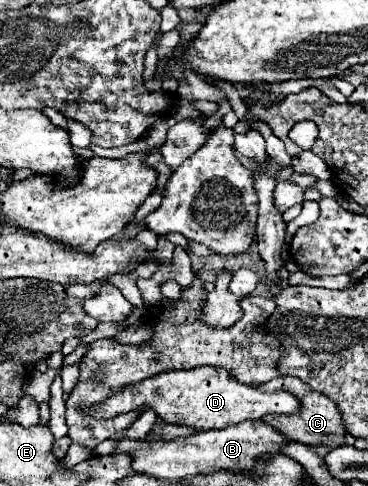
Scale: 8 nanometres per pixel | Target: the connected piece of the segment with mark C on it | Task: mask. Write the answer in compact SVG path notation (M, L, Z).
M279 376L271 382L265 382L265 384L259 384L257 386L261 392L275 392L275 390L287 390L291 392L293 396L297 396L299 400L299 412L295 414L289 414L289 416L265 416L263 422L279 428L279 432L283 432L289 440L297 440L301 444L307 444L307 446L339 446L345 442L345 434L347 430L343 428L343 422L341 422L341 416L339 416L339 410L335 408L335 402L315 390L311 390L303 380L295 378L295 376Z

